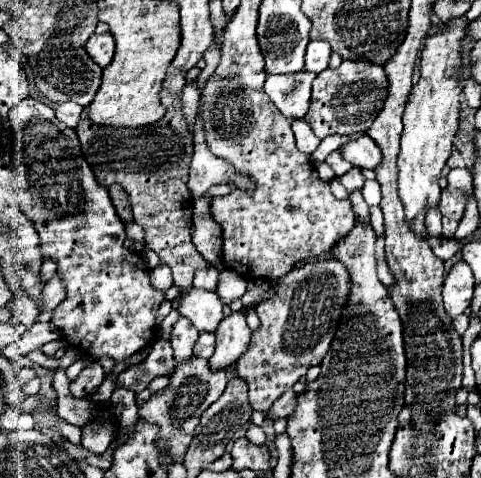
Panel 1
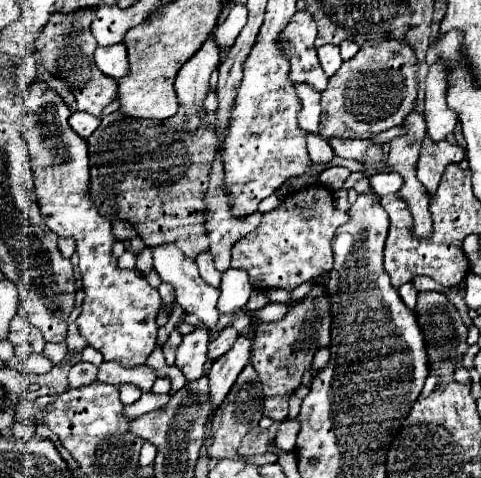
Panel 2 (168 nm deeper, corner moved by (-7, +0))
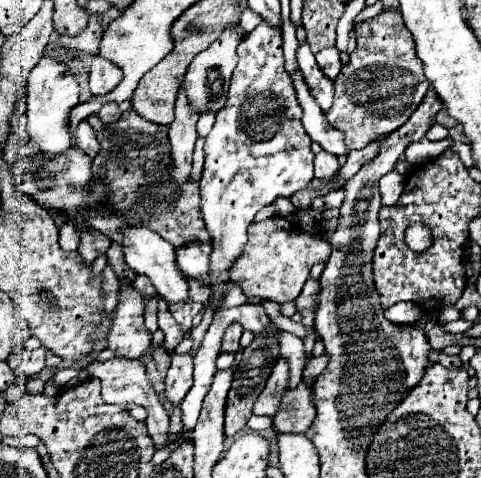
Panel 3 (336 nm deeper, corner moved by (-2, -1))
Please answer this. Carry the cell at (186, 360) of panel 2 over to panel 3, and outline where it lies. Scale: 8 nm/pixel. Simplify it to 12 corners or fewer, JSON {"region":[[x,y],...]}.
{"region":[[173,353],[165,397],[181,403],[193,383],[191,353]]}

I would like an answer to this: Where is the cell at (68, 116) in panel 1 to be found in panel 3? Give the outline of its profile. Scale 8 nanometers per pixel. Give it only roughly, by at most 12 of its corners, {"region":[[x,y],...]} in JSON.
{"region":[[87,119],[73,133],[83,153],[95,157],[99,151],[95,131]]}

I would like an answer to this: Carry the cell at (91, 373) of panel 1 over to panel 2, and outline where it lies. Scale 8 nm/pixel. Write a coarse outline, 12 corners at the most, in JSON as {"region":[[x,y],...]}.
{"region":[[74,364],[68,374],[70,388],[92,384],[98,366]]}

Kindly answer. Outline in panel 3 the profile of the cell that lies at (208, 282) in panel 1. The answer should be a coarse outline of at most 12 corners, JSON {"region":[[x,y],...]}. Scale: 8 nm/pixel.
{"region":[[209,243],[177,247],[177,265],[199,283],[209,283]]}

